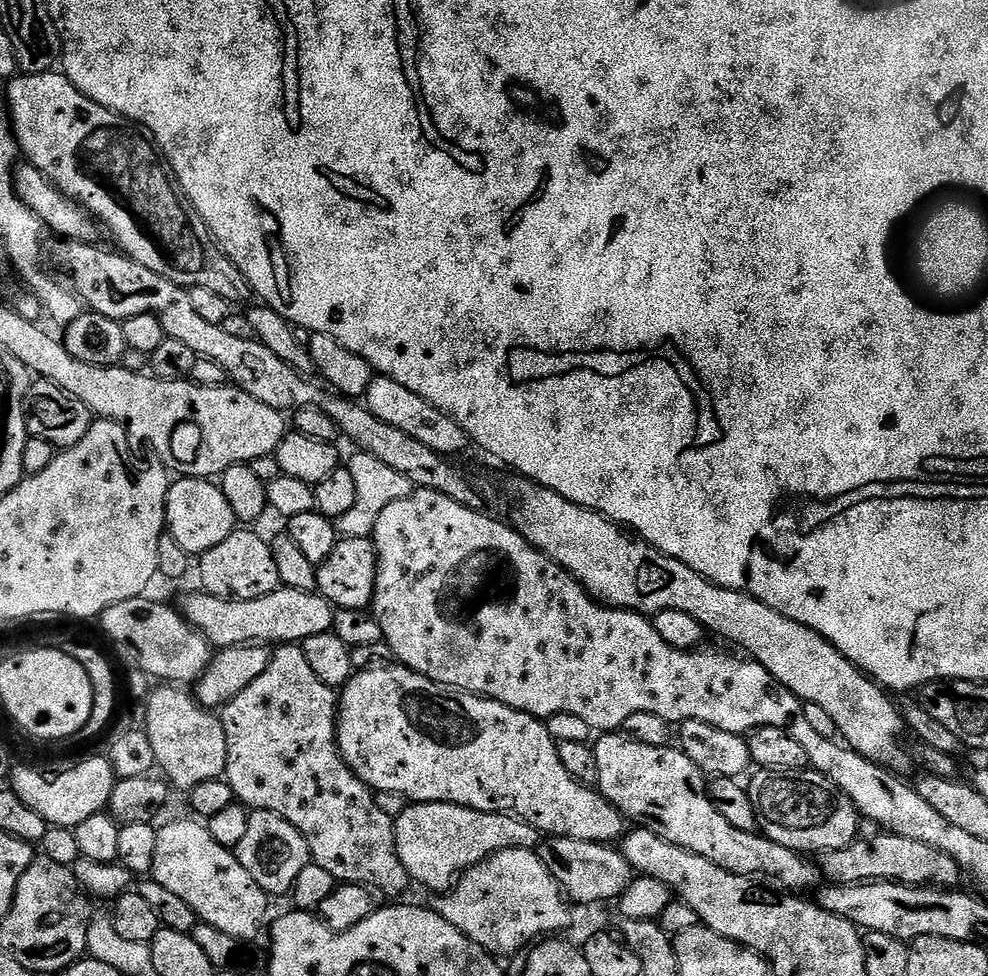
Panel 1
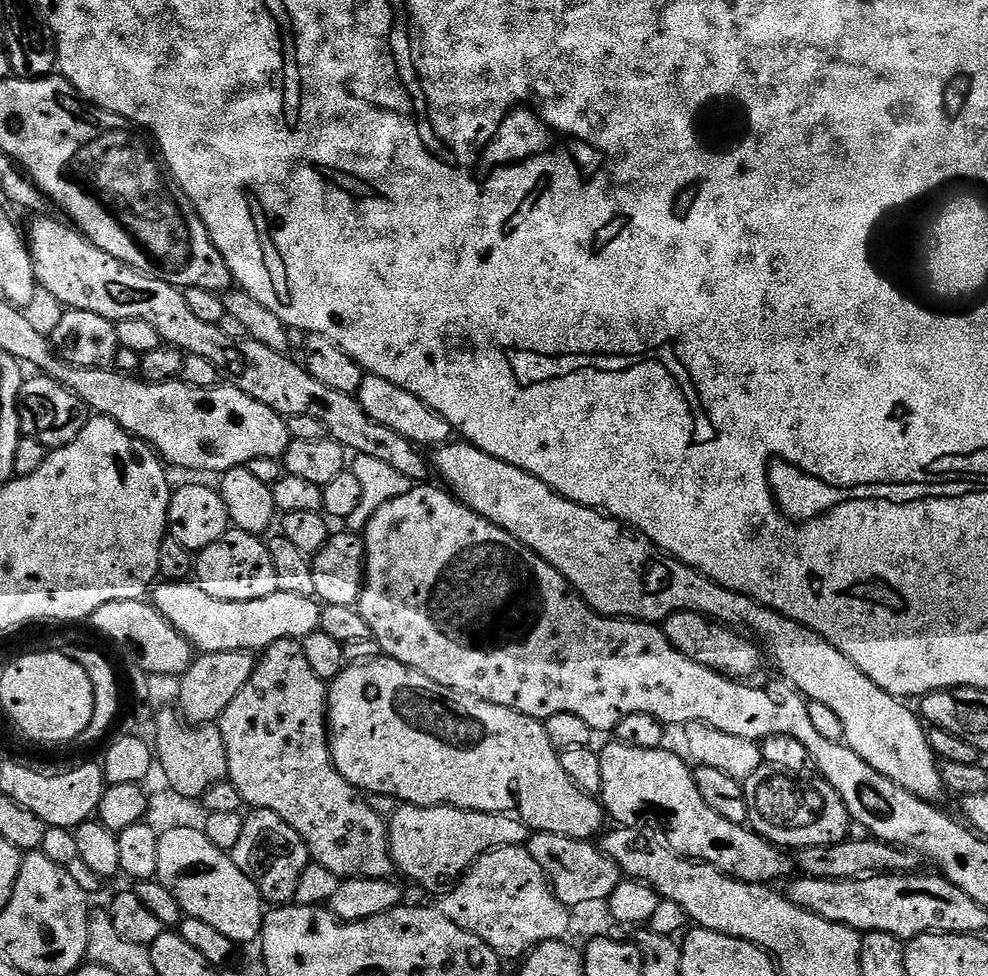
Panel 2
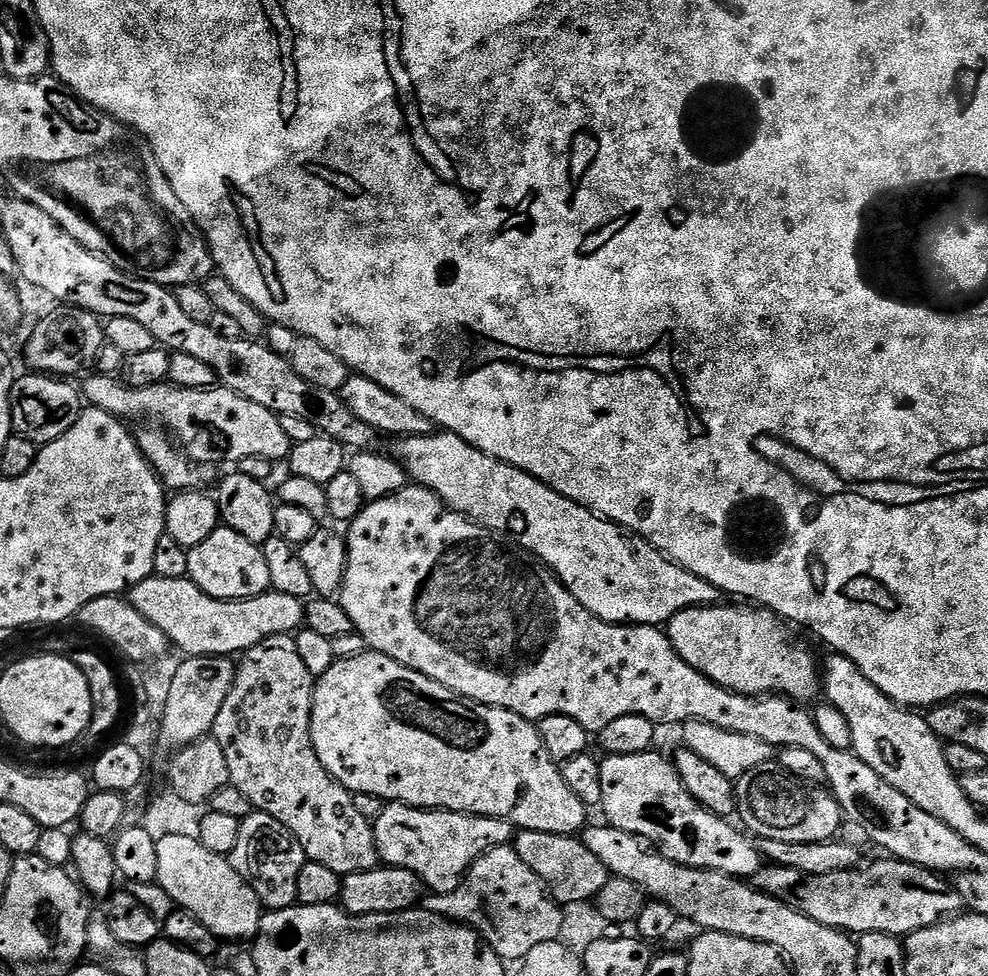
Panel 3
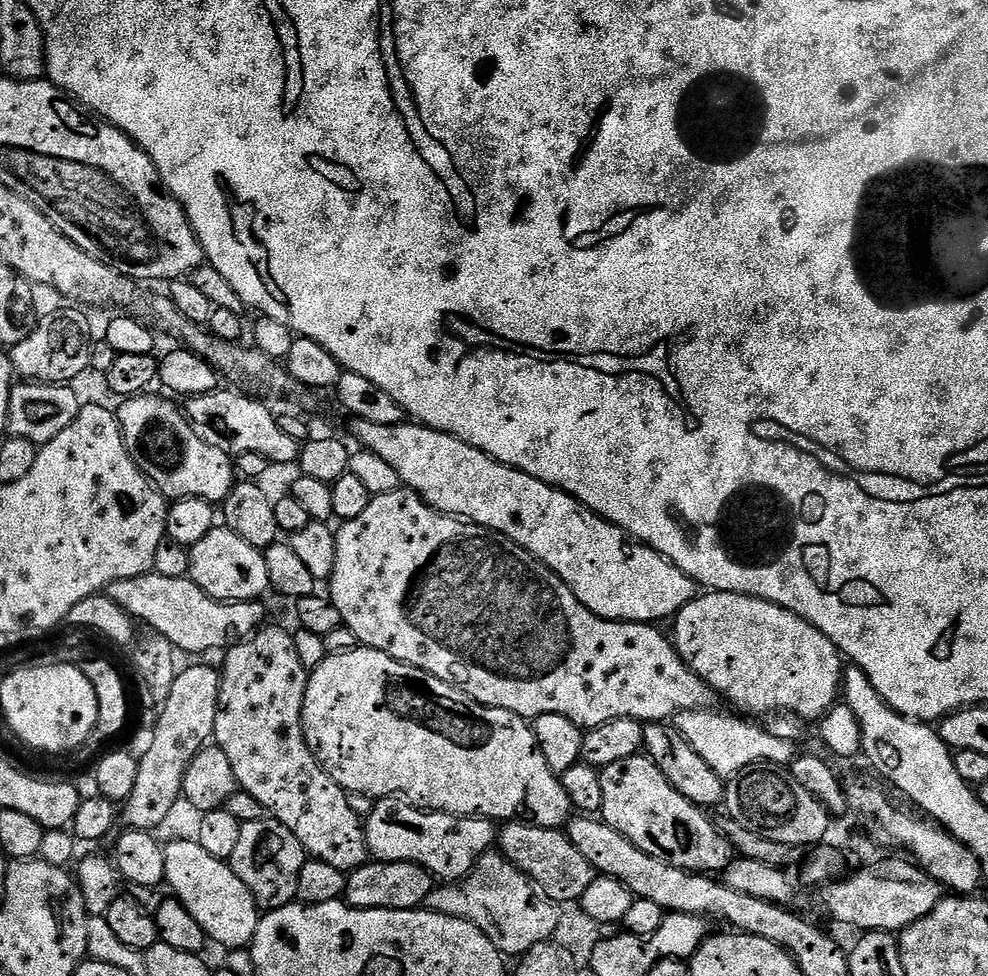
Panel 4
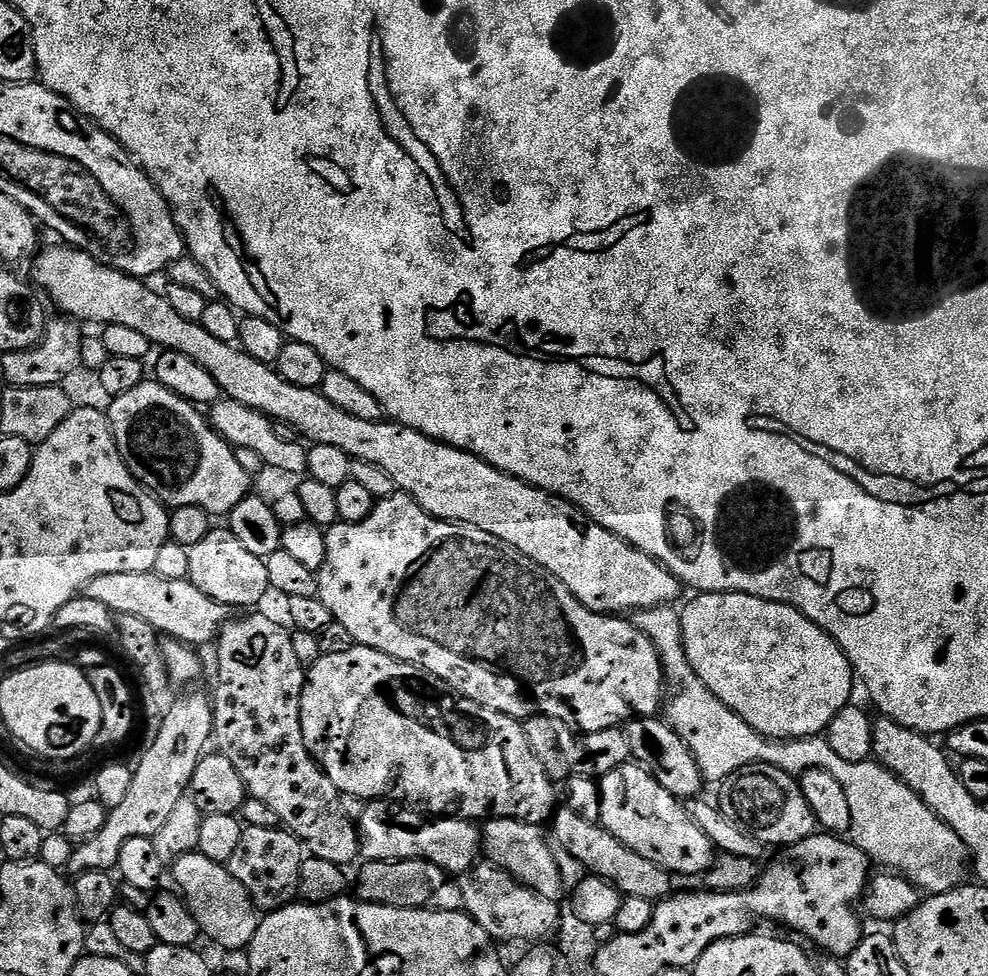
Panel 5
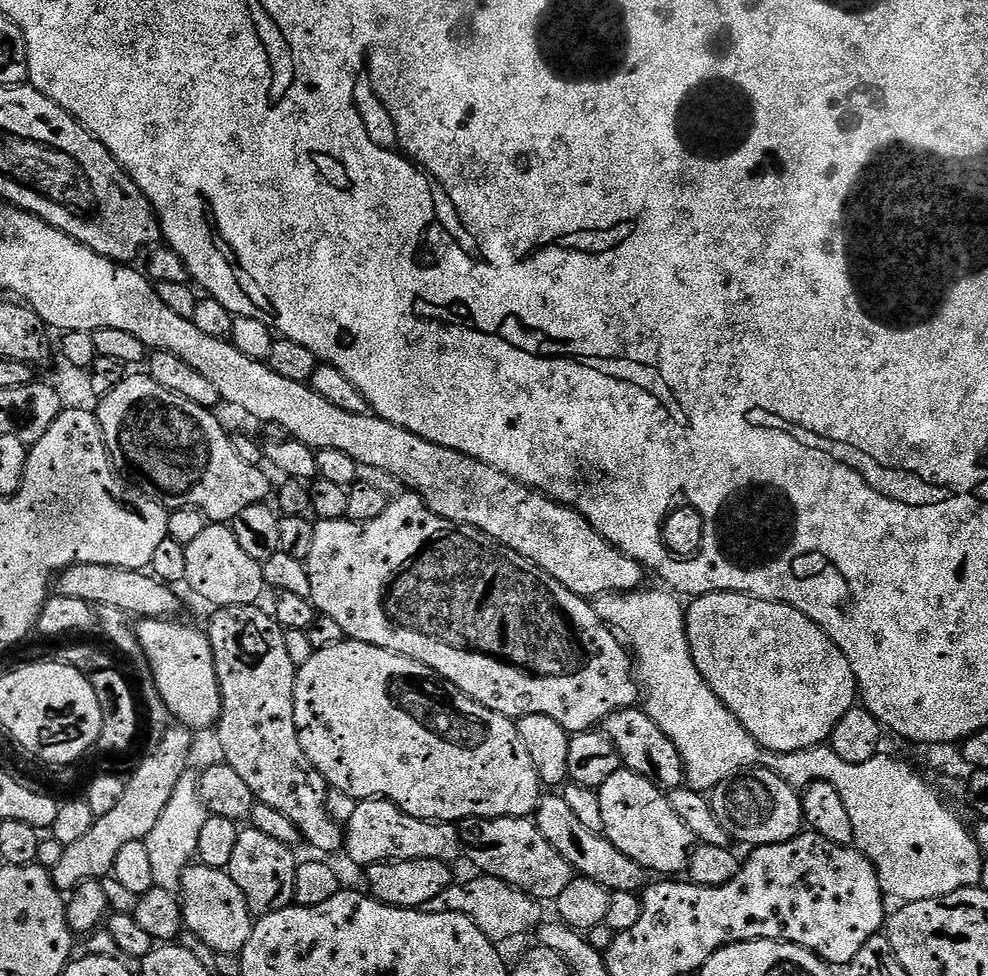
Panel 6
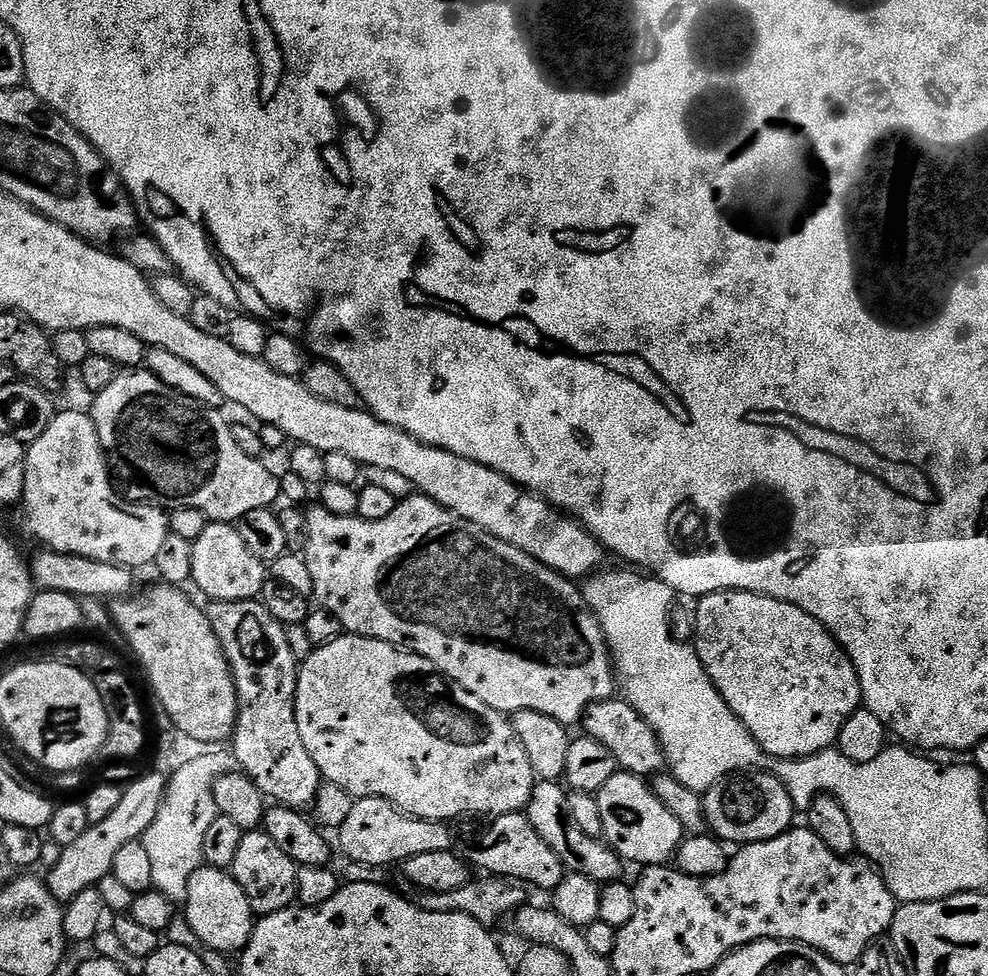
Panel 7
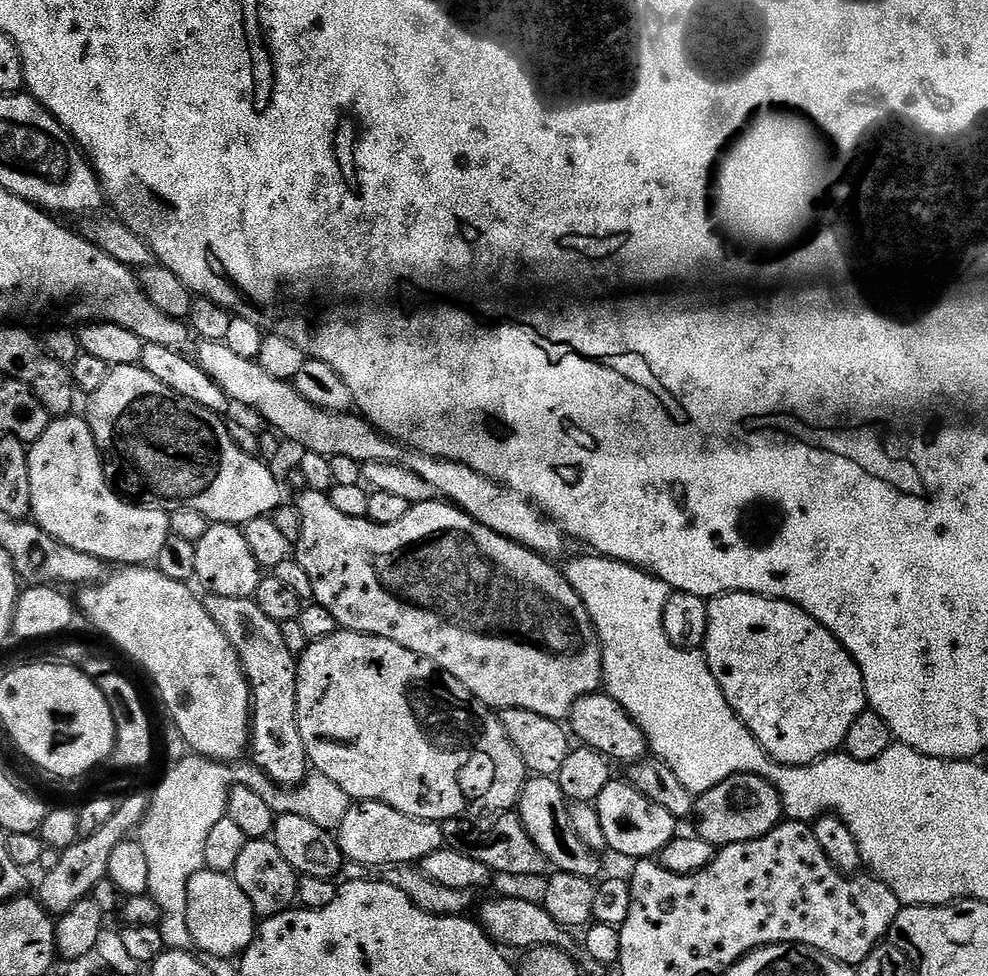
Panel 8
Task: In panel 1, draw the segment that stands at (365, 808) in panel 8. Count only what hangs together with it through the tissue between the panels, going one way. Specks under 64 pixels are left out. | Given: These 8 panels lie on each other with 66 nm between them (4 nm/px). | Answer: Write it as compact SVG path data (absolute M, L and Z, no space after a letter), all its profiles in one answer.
M409 803L408 808L395 817L396 845L398 858L402 866L406 866L409 877L416 880L424 888L429 888L432 894L443 894L453 887L454 881L463 876L468 869L484 860L489 860L495 852L507 848L535 849L541 843L541 833L536 831L525 820L515 814L502 812L479 812L473 808L463 808L457 804L418 804Z

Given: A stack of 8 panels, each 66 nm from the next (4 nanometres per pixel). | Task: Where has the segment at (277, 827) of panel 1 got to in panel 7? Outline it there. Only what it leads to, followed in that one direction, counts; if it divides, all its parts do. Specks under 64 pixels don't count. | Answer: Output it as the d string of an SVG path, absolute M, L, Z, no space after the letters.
M248 830L238 846L238 854L234 857L230 874L236 879L238 886L242 886L253 913L262 917L280 912L284 908L291 908L297 903L297 867L296 861L275 844L274 838L267 836L263 830Z

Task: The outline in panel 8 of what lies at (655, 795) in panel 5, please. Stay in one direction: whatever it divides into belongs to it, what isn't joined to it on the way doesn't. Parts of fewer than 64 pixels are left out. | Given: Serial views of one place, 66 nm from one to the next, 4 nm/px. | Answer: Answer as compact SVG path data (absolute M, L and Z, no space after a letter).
M614 778L606 790L598 794L594 806L598 810L609 849L620 856L632 856L633 861L659 857L660 851L678 835L676 817L662 810L662 806L650 802L650 798L642 795L627 779Z

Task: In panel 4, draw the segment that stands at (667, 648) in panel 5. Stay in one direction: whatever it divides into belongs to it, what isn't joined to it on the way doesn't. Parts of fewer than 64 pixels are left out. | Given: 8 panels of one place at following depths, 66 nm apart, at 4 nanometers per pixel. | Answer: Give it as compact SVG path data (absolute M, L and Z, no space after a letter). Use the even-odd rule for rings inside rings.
M717 710L702 712L682 712L675 717L674 727L680 737L694 750L698 750L700 757L720 776L731 778L745 768L753 766L788 766L798 755L797 745L791 740L774 738L763 727L756 724L747 724L734 716L723 716ZM784 764L784 765L780 765Z

